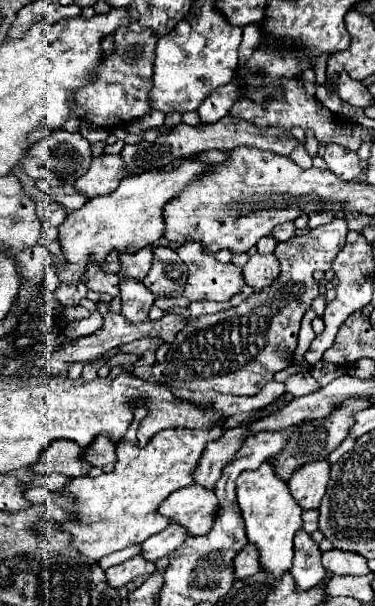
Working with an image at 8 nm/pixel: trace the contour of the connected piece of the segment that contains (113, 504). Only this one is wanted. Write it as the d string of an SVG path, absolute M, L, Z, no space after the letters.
M136 406L132 424L116 448L118 462L114 472L100 474L98 478L72 478L72 482L64 488L64 492L72 492L74 496L78 496L78 502L74 506L60 502L60 506L76 514L76 522L64 524L64 530L74 536L74 548L78 548L92 560L100 560L106 554L144 542L152 534L164 530L170 522L162 514L156 514L156 506L160 506L160 502L164 502L164 498L168 498L168 494L172 494L174 490L194 484L192 470L196 470L196 462L200 460L200 454L204 454L204 446L224 434L222 422L212 426L208 432L172 428L166 432L158 432L144 448L140 448L136 432L146 414L148 410Z

